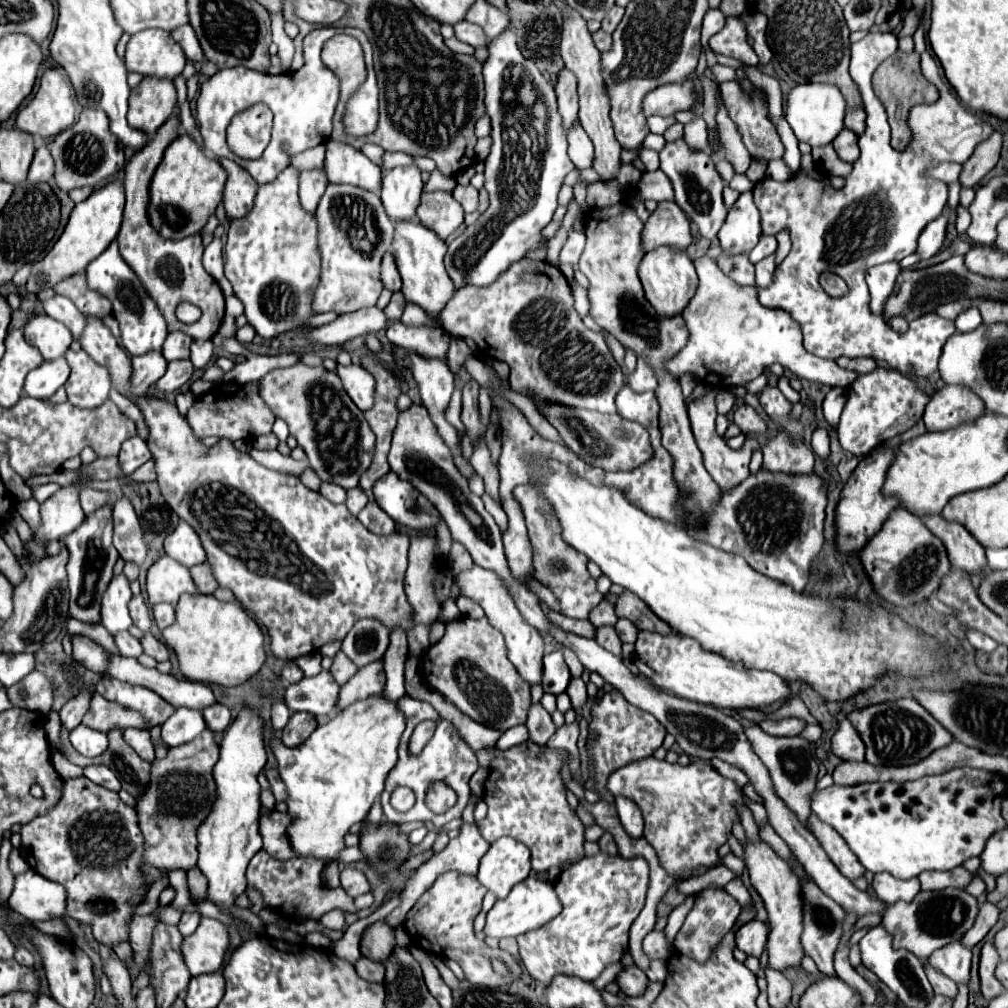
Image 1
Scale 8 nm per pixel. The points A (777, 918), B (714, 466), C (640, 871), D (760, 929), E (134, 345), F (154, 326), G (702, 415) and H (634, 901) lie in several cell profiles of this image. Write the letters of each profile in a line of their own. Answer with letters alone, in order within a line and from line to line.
A
B G
C H
D
E F

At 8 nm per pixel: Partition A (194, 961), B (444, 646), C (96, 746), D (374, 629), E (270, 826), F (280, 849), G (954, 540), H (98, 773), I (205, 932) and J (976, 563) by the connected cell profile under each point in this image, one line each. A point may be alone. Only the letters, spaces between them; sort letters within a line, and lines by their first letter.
A I
B
C
D
E F
G J
H

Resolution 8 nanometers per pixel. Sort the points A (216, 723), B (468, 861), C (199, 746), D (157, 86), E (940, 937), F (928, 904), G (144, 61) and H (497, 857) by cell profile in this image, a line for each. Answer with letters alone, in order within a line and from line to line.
A
B
C
D
E F
G
H

